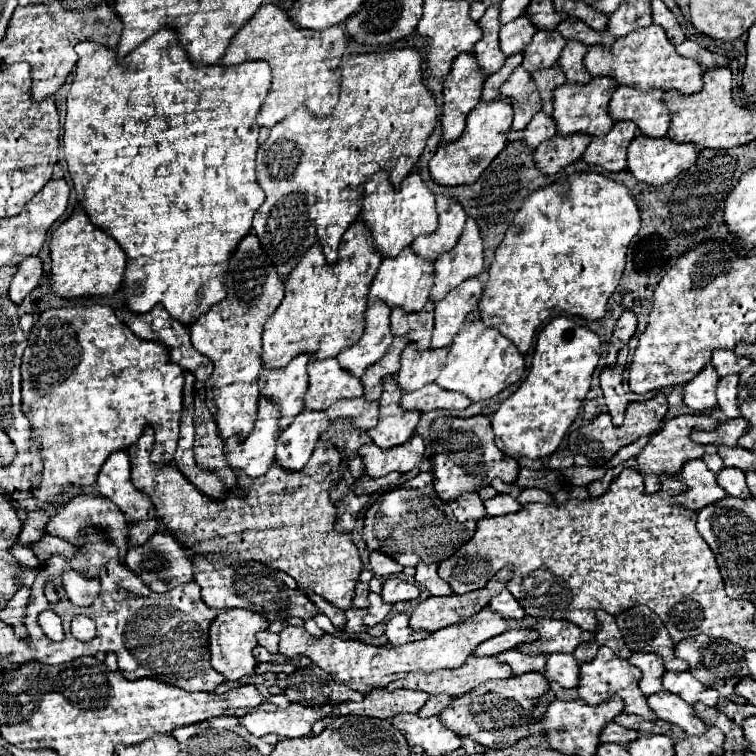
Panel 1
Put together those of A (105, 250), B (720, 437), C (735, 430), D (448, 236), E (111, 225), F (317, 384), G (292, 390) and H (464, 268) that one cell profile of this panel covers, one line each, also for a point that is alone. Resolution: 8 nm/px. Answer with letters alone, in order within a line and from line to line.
A
B C
D
E
F
G
H

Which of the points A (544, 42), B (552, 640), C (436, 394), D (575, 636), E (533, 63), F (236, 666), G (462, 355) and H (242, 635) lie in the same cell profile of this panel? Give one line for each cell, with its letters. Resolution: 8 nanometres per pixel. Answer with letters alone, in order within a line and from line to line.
A E
B D
C
F H
G

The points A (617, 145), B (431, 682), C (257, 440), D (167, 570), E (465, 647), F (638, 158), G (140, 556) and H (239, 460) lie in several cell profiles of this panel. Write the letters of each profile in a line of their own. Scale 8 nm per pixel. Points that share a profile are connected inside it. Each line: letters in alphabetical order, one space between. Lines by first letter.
A
B
C H
D G
E
F

